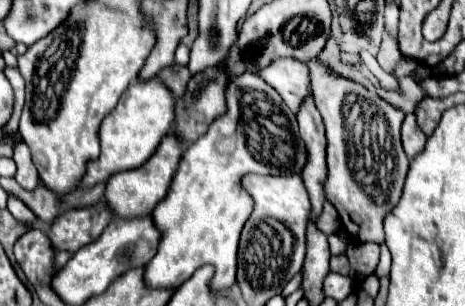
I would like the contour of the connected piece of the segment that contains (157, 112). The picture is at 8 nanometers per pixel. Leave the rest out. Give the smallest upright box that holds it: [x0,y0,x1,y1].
[80,76,176,186]

